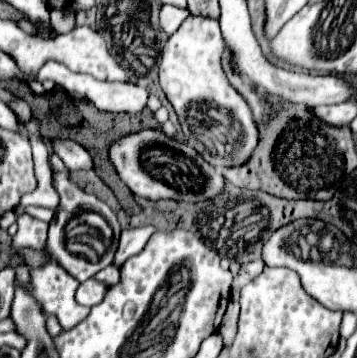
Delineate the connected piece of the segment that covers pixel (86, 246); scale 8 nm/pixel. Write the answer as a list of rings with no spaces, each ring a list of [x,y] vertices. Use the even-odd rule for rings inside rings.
[[[52,153],[52,157],[50,157],[50,167],[52,167],[52,185],[54,185],[56,193],[60,195],[60,203],[58,203],[54,219],[50,221],[46,247],[42,251],[30,249],[30,247],[20,249],[18,257],[28,261],[34,269],[40,269],[40,267],[44,267],[50,261],[56,261],[68,275],[72,275],[76,281],[84,283],[86,279],[96,275],[100,269],[112,265],[112,257],[116,253],[118,237],[120,237],[120,223],[116,219],[116,213],[106,203],[102,203],[96,195],[86,193],[76,181],[70,179],[68,169],[62,165],[62,159],[56,153]],[[82,211],[90,211],[90,213],[102,215],[106,219],[106,223],[108,223],[112,233],[102,233],[102,229],[98,229],[92,223],[88,223],[86,215],[82,215]]]

